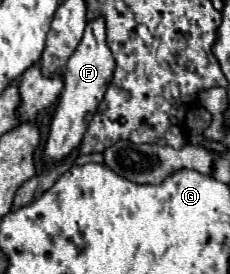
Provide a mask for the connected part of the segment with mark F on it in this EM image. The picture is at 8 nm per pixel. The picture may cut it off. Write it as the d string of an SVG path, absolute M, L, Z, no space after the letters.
M94 18L88 22L84 30L84 38L78 44L76 52L70 56L66 68L64 68L64 90L58 100L58 108L54 112L52 124L50 124L50 136L44 148L44 156L48 162L58 162L64 156L68 156L72 150L76 150L82 142L82 136L94 118L98 104L104 98L104 92L112 80L116 62L112 58L112 52L106 50L106 26L104 18Z

